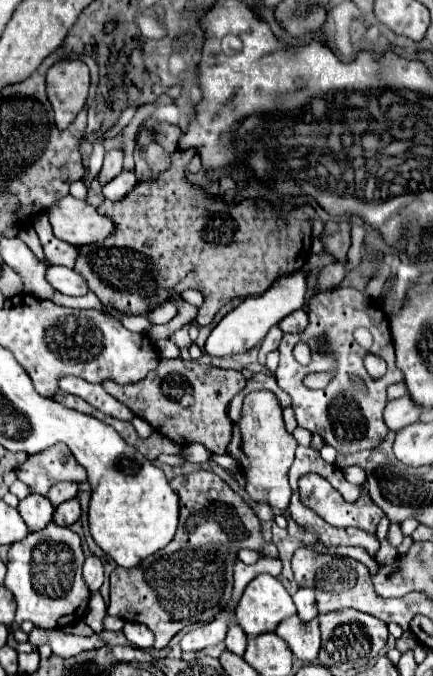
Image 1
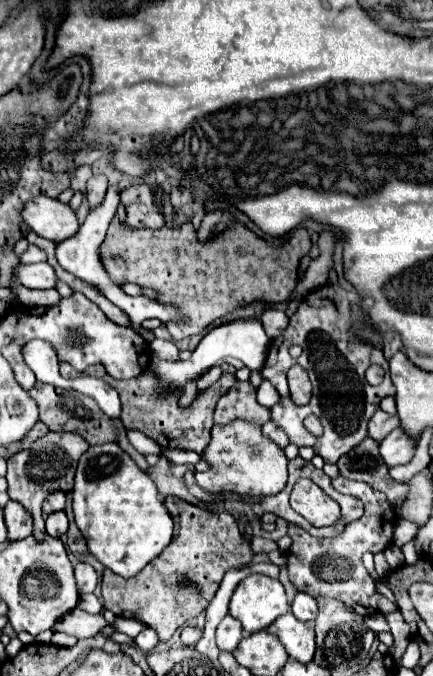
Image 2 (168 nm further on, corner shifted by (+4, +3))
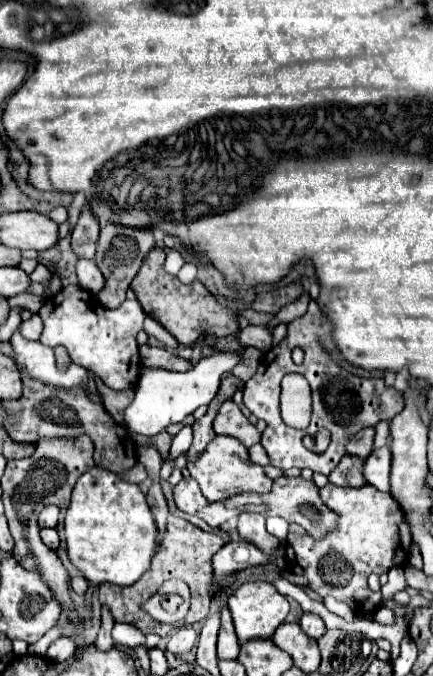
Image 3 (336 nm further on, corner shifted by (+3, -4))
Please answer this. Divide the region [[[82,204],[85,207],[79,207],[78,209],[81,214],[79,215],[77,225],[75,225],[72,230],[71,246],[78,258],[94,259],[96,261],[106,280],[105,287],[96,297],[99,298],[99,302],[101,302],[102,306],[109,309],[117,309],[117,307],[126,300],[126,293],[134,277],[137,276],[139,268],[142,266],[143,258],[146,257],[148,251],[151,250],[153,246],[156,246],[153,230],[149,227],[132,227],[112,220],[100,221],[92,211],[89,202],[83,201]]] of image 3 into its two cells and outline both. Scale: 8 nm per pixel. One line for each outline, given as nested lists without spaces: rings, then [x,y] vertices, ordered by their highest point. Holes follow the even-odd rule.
[[[83,201],[82,204],[85,207],[78,209],[81,214],[72,230],[71,246],[78,258],[94,259],[101,221],[95,216],[89,202]]]
[[[112,220],[101,221],[94,260],[106,280],[105,287],[96,295],[102,306],[117,309],[126,300],[126,293],[142,266],[143,258],[153,246],[156,244],[152,228],[132,227]]]

